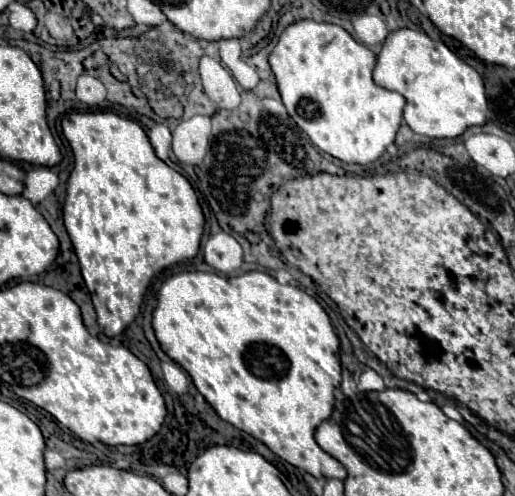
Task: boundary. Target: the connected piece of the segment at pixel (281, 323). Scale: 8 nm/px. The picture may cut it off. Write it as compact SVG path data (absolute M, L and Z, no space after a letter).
M186 271L162 283L152 327L154 331L158 329L164 353L190 373L196 389L224 421L256 437L278 457L314 477L346 479L344 465L314 441L316 427L332 415L334 389L340 385L340 339L314 297L300 287L280 285L274 277L260 271L238 277Z

